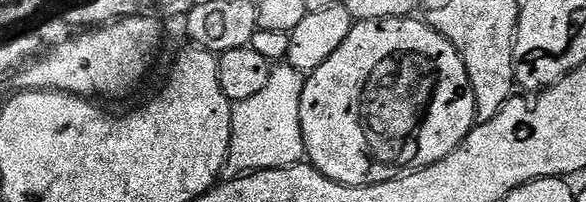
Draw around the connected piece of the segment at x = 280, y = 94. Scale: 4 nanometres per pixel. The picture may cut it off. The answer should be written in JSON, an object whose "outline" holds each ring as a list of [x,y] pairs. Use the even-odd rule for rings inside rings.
{"outline":[[[278,63],[270,70],[268,87],[252,95],[252,99],[244,99],[233,106],[230,150],[224,170],[227,178],[259,173],[265,169],[283,169],[303,160],[305,145],[299,113],[305,86],[305,74],[289,63]]]}

